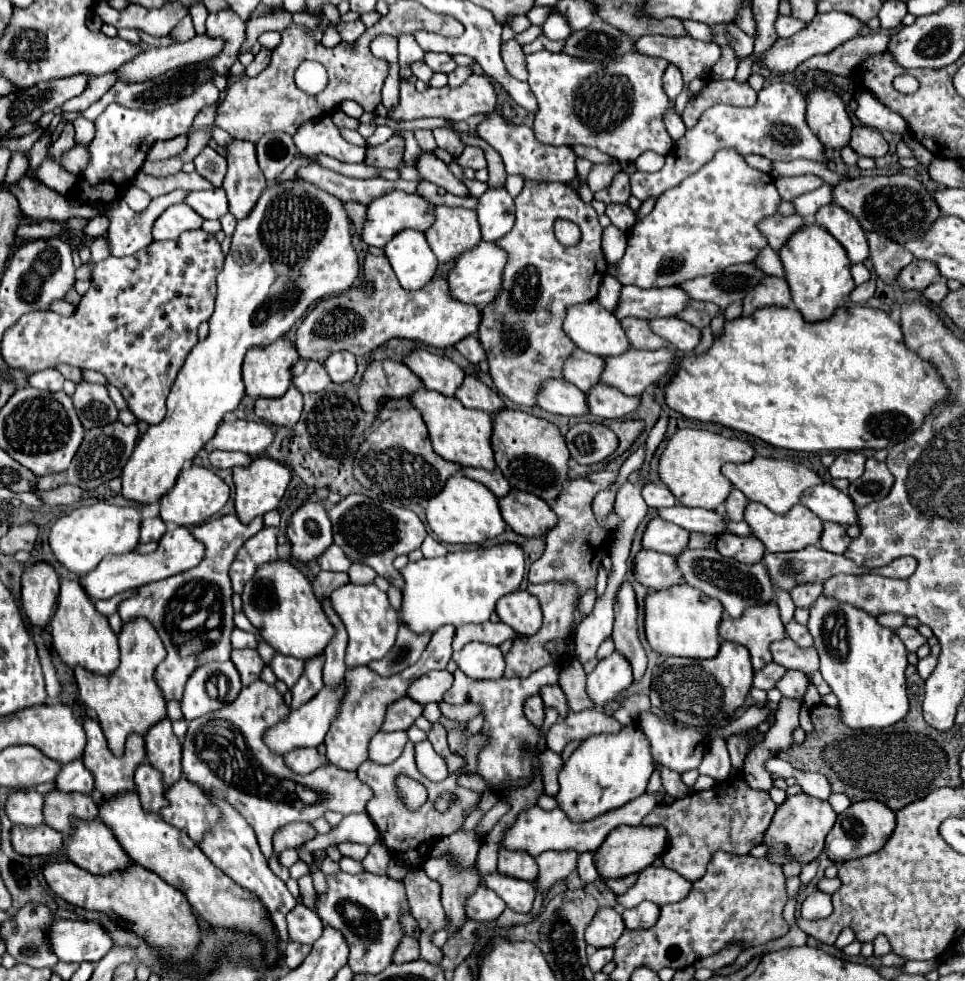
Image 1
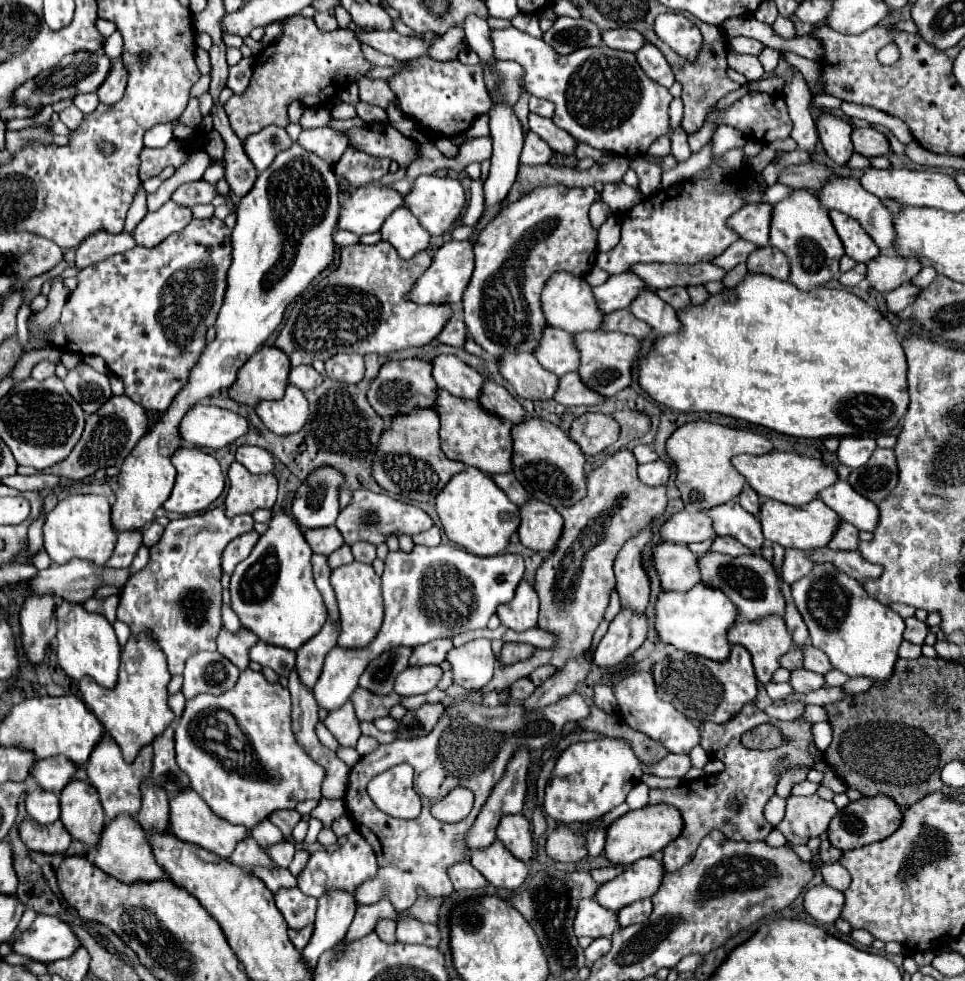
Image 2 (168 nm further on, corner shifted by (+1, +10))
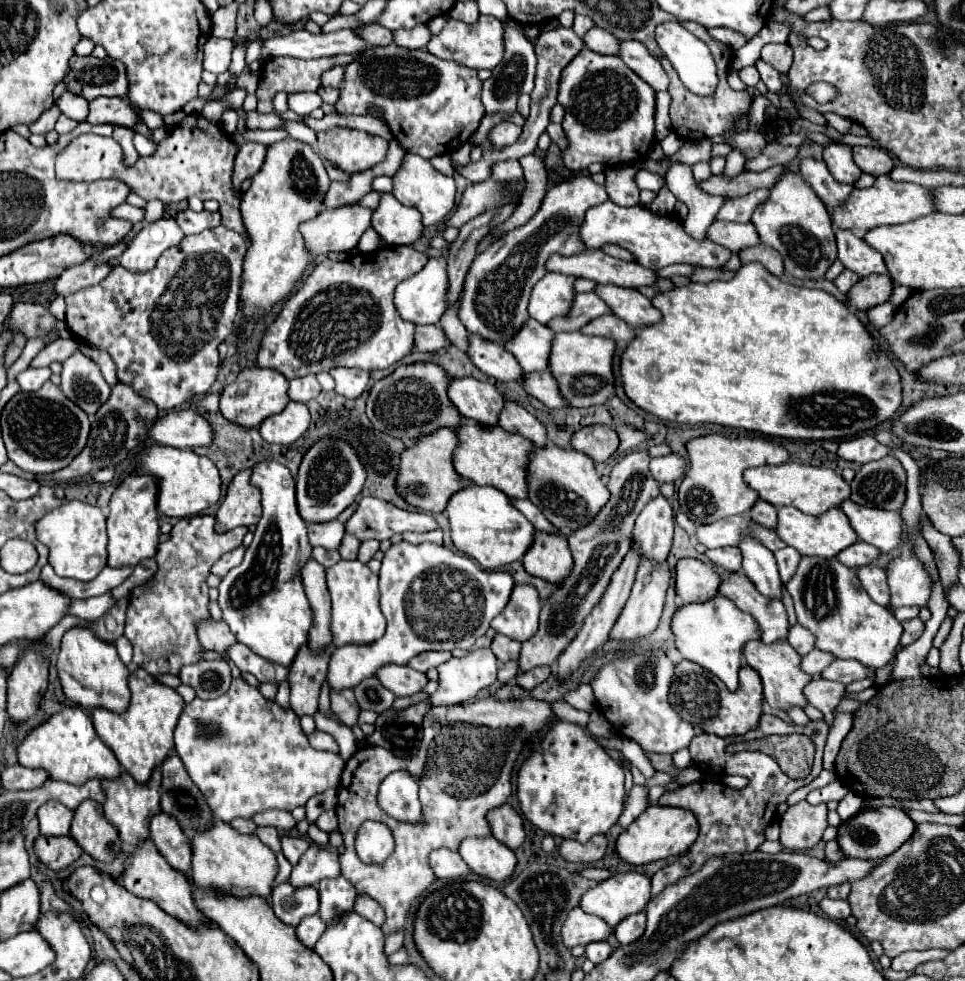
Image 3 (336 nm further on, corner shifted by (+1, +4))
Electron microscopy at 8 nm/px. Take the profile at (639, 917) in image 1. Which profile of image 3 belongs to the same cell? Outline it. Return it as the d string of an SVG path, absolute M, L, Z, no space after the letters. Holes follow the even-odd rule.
M637 912L617 924L615 936L621 944L631 944L643 934L643 930L645 930L645 912Z

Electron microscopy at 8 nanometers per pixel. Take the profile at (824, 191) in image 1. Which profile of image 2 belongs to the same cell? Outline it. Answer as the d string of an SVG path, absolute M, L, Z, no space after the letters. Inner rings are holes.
M773 184L773 186L769 186L769 188L765 190L765 194L763 194L763 202L767 202L767 204L775 204L775 202L787 198L787 194L791 194L791 188L787 188L787 186L783 186L783 184Z

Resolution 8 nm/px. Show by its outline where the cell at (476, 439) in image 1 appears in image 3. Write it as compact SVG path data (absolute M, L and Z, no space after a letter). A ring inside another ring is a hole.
M463 416L455 434L459 444L453 452L453 466L461 476L473 480L479 486L493 486L505 492L509 498L527 498L527 454L533 450L533 444L527 438L509 434L499 426L477 426L477 422Z

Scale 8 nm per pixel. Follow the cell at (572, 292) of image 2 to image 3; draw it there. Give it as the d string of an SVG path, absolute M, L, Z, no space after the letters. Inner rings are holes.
M545 274L533 288L531 292L531 300L529 300L529 316L539 320L541 324L549 324L553 318L565 318L573 306L573 298L575 298L575 284L577 278L573 276L565 276L565 274Z

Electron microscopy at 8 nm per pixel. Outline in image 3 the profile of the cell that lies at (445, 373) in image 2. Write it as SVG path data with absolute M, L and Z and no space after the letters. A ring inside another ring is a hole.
M449 378L449 400L465 416L483 426L495 426L503 408L503 396L489 382L475 378Z

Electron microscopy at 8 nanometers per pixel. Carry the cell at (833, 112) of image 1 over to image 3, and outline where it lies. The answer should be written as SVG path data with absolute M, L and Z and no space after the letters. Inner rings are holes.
M829 144L823 150L823 160L829 168L829 172L845 184L855 184L855 180L861 176L861 170L857 170L853 158L851 158L851 148L845 144Z

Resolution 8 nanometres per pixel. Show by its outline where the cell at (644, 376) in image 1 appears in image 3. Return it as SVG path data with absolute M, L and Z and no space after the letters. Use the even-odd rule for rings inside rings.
M559 332L555 334L551 346L551 372L559 380L563 396L571 406L589 408L597 404L605 404L611 396L615 396L615 378L613 378L613 356L615 342L599 336L585 336L581 332Z

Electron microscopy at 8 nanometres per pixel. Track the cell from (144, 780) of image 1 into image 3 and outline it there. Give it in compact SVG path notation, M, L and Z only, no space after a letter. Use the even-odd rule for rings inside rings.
M159 812L151 818L151 840L159 854L179 872L191 872L191 838L181 830L179 822Z

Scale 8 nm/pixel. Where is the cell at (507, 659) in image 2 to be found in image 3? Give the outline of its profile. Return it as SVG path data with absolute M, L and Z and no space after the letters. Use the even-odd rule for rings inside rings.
M497 634L493 638L493 644L491 644L491 650L493 654L501 660L501 662L509 662L509 660L517 660L519 658L519 650L521 650L521 644L517 640L511 640L503 634Z

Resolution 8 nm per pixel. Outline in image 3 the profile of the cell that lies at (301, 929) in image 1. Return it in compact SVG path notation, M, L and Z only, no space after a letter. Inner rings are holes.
M285 882L273 890L271 906L281 922L297 926L305 916L313 916L319 912L319 894L315 886L293 888Z

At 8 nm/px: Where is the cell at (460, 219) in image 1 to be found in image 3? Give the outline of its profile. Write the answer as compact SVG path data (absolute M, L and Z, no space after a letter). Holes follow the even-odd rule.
M405 154L401 168L393 176L393 192L391 192L401 204L413 206L423 214L425 226L435 226L447 218L447 214L455 208L455 180L449 176L443 176L437 172L429 160L417 156L417 154Z

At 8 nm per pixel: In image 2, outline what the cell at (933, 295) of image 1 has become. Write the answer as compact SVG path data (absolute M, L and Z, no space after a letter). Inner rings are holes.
M905 284L905 286L901 286L901 288L895 288L893 292L889 292L887 296L885 296L885 302L887 302L887 308L889 308L889 312L901 312L901 310L905 310L911 302L913 302L913 298L917 298L919 296L919 288L917 286L913 286L913 284Z

